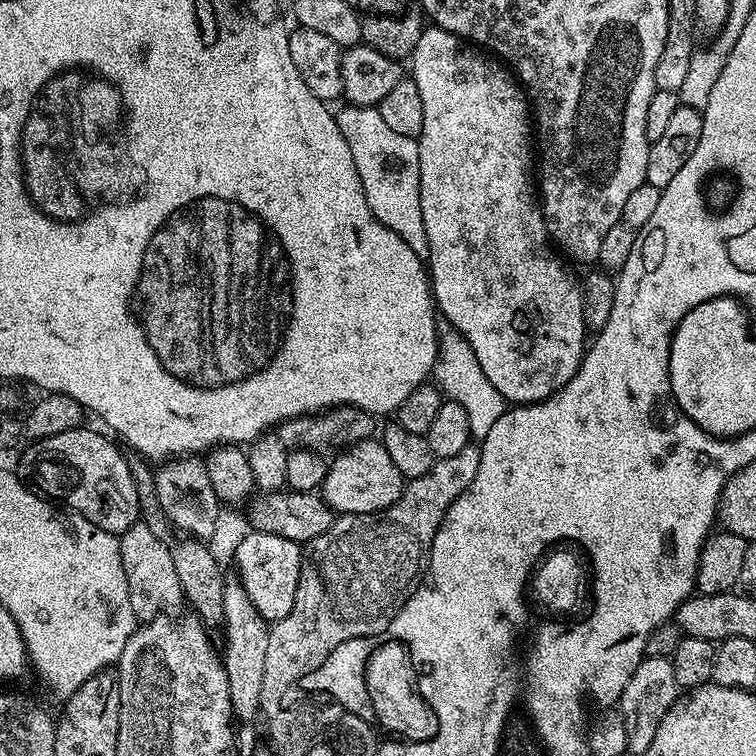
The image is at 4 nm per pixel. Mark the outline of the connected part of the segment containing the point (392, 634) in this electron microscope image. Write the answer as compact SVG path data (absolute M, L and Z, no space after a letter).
M391 621L387 626L378 633L377 636L363 636L362 638L350 638L348 642L343 642L340 650L340 658L346 658L348 654L355 651L362 652L362 674L364 674L364 708L375 707L380 712L380 717L386 724L400 724L400 732L408 734L404 738L432 738L432 732L440 732L440 716L432 716L432 700L424 700L424 684L416 684L416 652L408 652L408 644L400 644L400 636L396 636L396 624Z

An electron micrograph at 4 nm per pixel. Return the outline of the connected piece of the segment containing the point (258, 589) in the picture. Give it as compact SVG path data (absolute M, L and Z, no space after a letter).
M248 530L245 533L236 544L236 568L240 571L240 584L246 594L250 594L250 602L258 606L258 614L262 614L264 620L275 622L286 618L294 606L294 594L298 594L301 545L269 532Z

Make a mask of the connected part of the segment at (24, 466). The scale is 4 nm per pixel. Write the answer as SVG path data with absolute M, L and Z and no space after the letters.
M88 427L66 430L29 443L29 448L20 456L18 472L41 496L59 502L65 509L73 508L75 515L120 537L141 519L138 486L128 465L128 456L120 453L121 445Z

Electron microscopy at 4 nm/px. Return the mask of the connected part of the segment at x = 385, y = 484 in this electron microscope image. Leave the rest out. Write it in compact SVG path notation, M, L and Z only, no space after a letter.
M379 439L359 440L352 447L331 457L328 473L322 485L322 498L336 514L381 512L389 508L404 492L404 475L394 466L394 458L386 454L386 446Z

